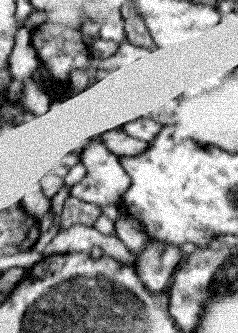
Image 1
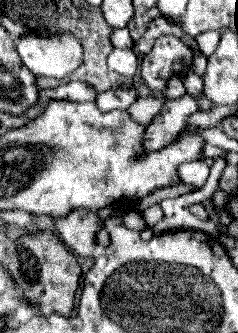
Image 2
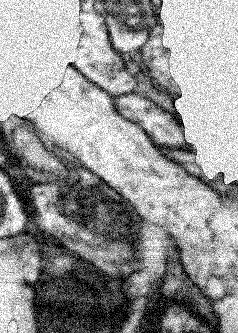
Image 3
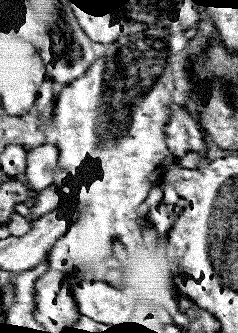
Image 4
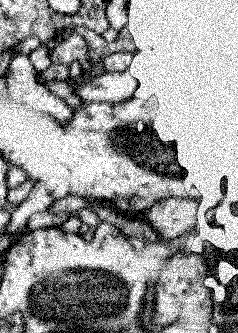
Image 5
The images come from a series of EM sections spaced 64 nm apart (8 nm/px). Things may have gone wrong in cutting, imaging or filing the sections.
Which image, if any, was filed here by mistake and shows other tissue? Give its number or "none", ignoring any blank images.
3

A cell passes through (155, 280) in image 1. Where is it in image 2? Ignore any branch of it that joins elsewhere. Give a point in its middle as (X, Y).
(78, 231)

